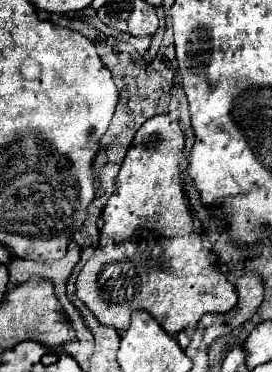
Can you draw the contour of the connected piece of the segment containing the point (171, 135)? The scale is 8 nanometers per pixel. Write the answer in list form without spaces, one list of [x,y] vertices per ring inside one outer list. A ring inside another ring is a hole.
[[[155,115],[141,125],[125,155],[115,179],[115,191],[101,215],[103,227],[99,231],[99,245],[75,281],[75,295],[105,327],[125,331],[129,327],[129,313],[141,309],[151,313],[169,335],[177,335],[187,327],[195,327],[205,313],[227,313],[237,303],[235,287],[217,263],[211,263],[209,253],[201,249],[201,235],[193,231],[193,215],[185,205],[179,177],[183,147],[185,137],[179,123],[169,115]]]

